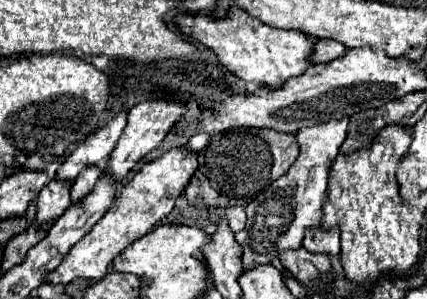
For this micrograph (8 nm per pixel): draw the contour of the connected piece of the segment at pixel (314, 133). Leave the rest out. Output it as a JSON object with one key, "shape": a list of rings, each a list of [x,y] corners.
{"shape":[[[339,118],[297,130],[301,152],[295,164],[245,208],[247,226],[235,234],[235,240],[243,246],[243,268],[251,268],[255,262],[269,264],[283,248],[301,248],[305,228],[321,224],[321,206],[327,198],[329,164],[339,154],[347,132],[347,122],[349,118]]]}

